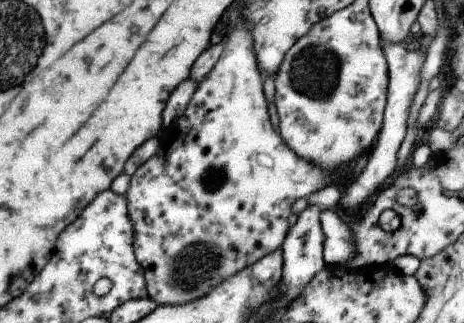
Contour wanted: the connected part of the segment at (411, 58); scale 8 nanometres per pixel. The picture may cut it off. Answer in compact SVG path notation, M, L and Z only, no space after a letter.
M421 33L420 36L419 47L414 50L406 48L406 44L384 46L388 64L388 99L384 108L382 127L373 147L367 153L368 160L365 168L355 180L351 181L351 185L347 188L345 196L339 204L339 209L343 211L348 211L349 206L353 206L353 209L357 208L363 200L373 196L375 192L378 193L383 188L382 184L385 184L385 180L393 175L397 168L397 152L407 131L410 109L421 83L421 72L426 62L429 46L435 39L435 35L425 36Z

